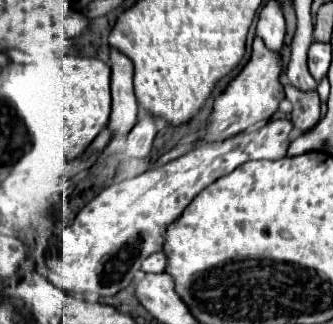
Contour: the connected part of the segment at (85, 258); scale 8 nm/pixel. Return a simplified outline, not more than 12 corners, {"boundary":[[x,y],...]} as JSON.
{"boundary":[[289,120],[111,184],[63,230],[65,290],[113,296],[219,176],[287,154]]}

